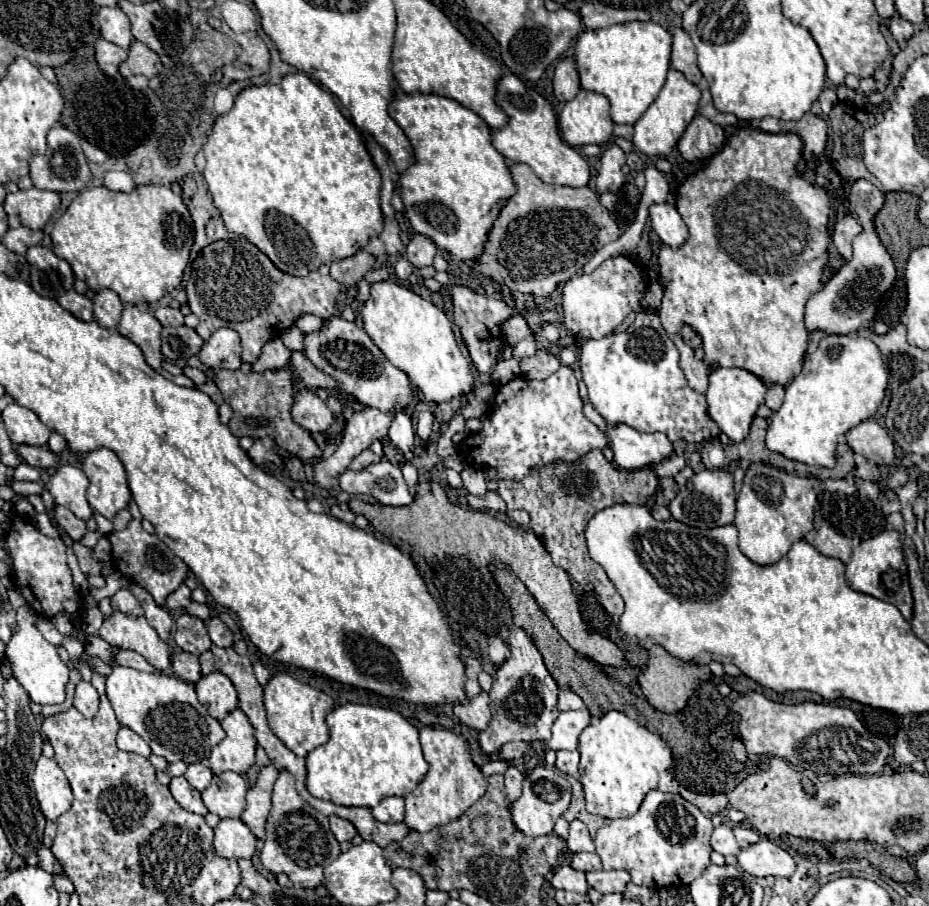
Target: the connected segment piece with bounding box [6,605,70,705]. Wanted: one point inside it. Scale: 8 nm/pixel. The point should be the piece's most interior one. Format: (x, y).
(35, 663)

